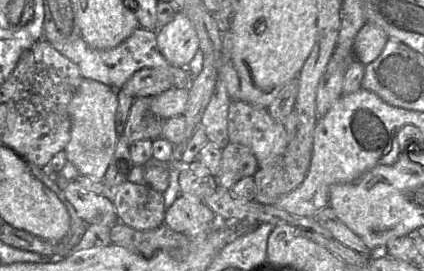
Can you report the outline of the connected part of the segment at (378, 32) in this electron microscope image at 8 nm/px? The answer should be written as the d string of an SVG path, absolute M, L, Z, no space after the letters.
M366 22L354 41L354 57L363 65L374 61L382 52L389 37L374 23Z

